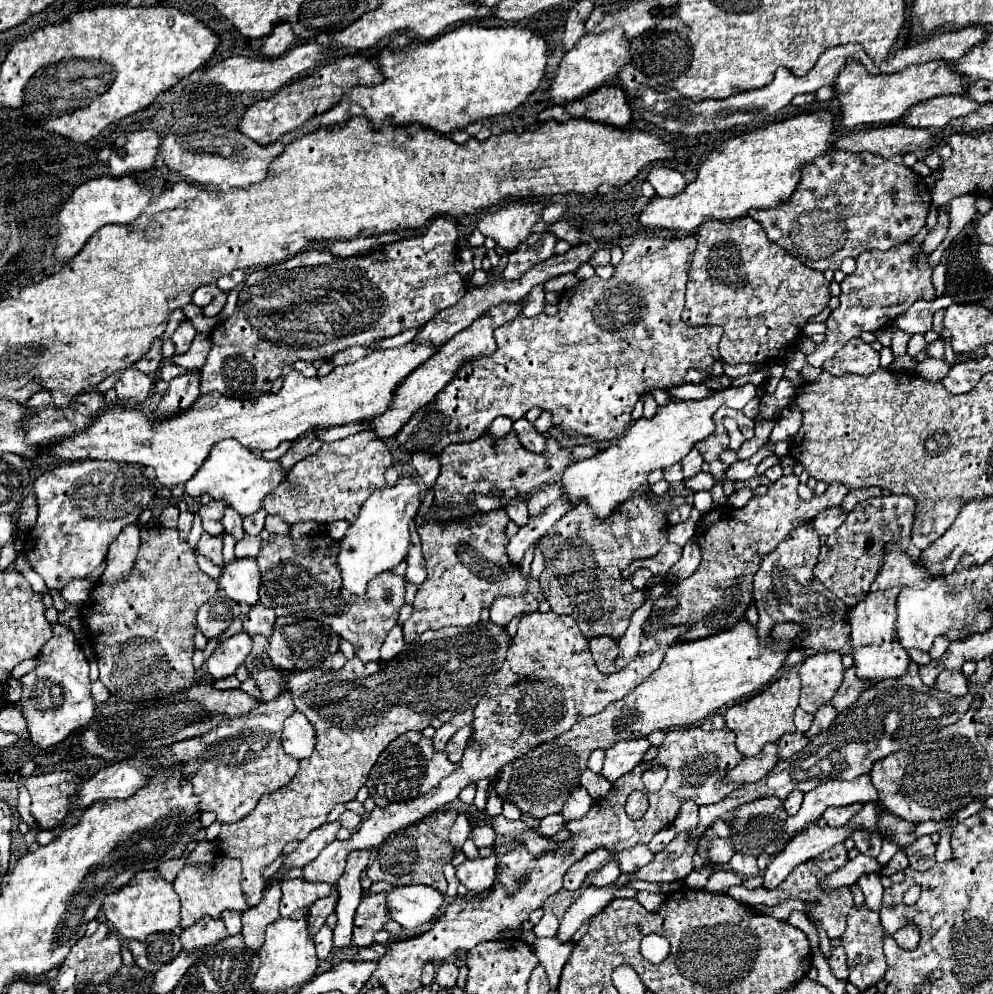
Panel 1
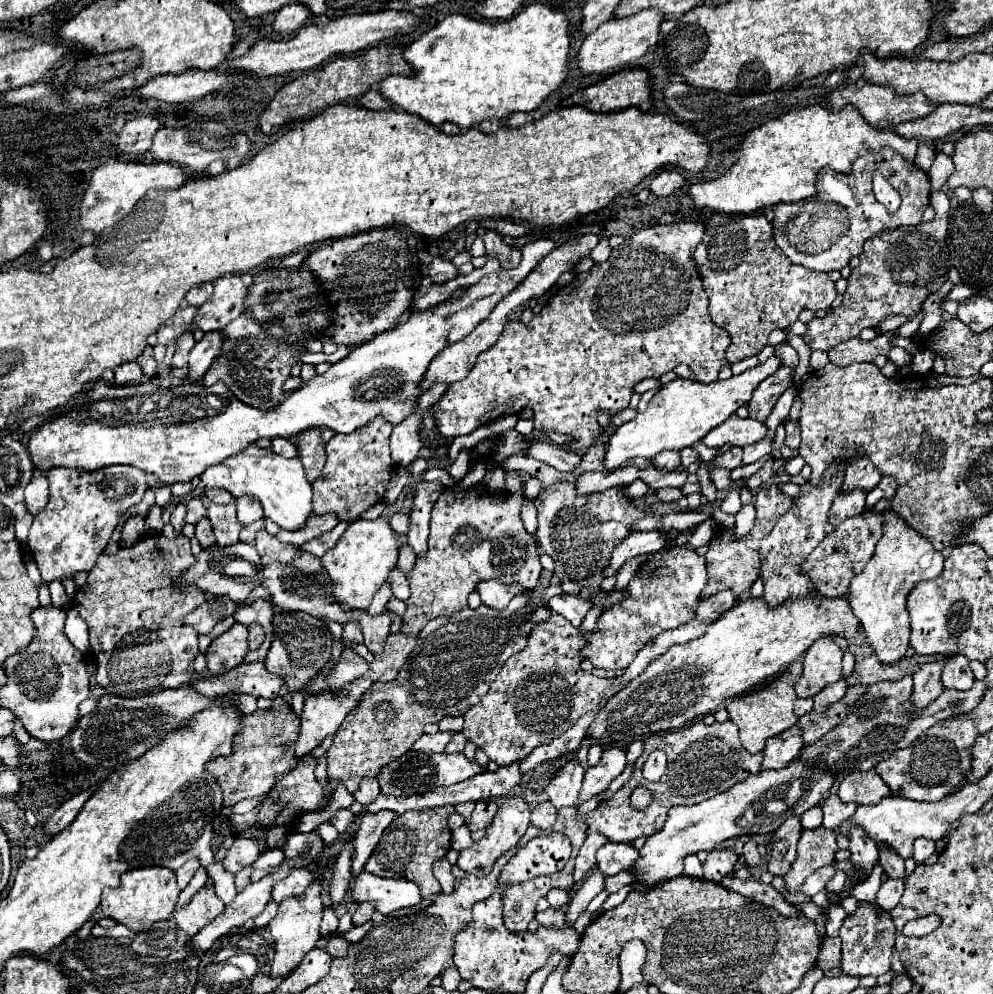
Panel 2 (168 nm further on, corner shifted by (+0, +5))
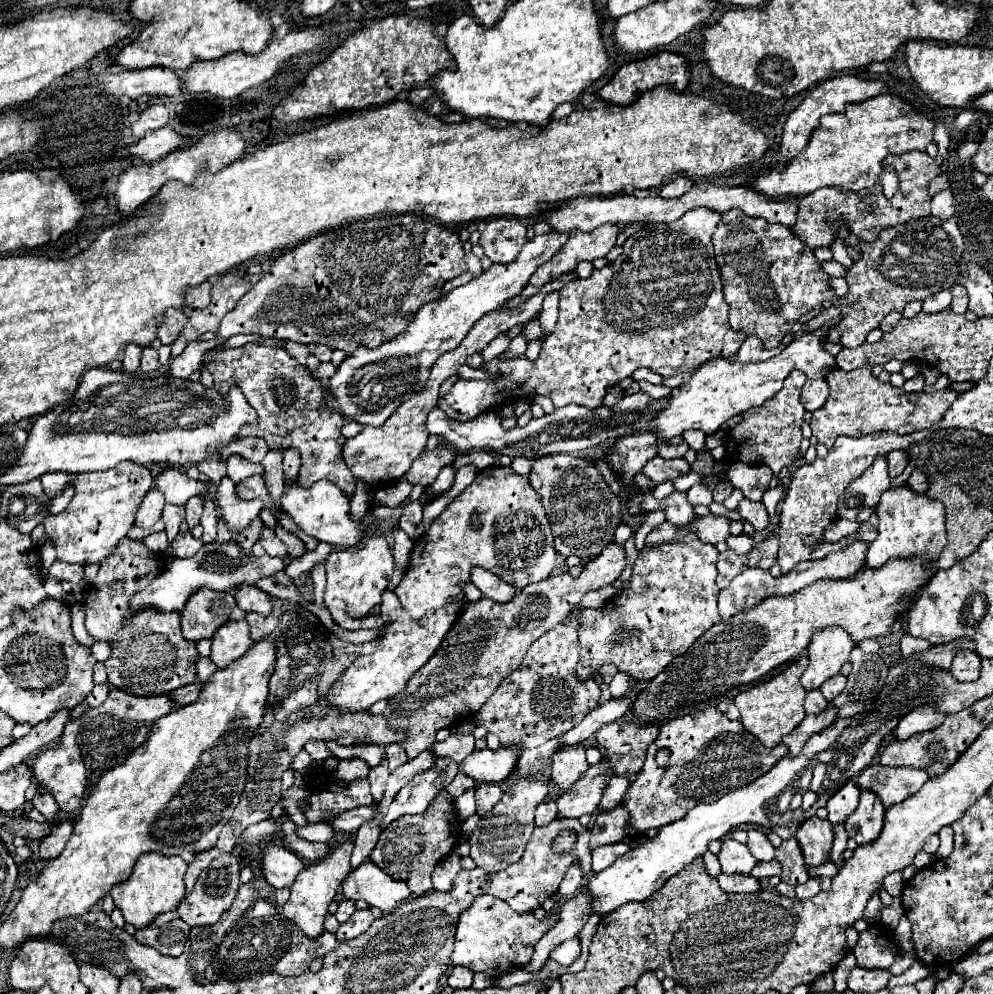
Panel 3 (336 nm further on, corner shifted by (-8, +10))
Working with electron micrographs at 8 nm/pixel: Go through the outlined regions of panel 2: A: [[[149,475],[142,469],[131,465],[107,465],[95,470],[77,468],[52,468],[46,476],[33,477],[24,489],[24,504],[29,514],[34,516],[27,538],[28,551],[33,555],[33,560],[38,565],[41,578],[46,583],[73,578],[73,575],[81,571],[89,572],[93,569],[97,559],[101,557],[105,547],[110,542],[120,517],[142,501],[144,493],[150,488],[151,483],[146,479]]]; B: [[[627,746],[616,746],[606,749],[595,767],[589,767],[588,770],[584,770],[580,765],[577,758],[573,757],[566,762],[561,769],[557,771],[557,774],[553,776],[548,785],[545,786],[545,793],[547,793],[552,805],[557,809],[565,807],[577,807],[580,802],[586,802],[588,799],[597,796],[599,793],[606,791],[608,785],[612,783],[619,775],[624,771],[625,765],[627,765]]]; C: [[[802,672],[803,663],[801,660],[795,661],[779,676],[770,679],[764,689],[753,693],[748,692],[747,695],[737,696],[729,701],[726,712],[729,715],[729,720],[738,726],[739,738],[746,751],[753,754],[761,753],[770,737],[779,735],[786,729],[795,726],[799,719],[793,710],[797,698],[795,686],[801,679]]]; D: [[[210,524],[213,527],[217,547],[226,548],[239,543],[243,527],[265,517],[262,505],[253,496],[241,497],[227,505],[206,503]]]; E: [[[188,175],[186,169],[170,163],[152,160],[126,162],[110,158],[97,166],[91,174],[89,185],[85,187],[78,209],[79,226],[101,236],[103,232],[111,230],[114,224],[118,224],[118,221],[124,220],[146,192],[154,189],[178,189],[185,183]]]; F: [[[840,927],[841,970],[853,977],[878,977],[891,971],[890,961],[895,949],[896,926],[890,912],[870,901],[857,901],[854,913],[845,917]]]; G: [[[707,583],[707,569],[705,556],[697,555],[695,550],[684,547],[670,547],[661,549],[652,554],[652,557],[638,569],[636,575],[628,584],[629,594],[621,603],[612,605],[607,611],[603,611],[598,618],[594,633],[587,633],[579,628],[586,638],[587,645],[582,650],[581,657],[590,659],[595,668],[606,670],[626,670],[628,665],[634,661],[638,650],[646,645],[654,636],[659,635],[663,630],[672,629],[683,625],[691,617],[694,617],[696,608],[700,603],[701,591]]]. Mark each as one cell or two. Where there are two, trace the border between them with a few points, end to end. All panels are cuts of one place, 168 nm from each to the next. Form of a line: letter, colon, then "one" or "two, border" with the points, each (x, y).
A: two, border (45, 476), (48, 485), (46, 504), (34, 516)
B: two, border (585, 770), (581, 783), (581, 801)
C: one
D: two, border (235, 502), (236, 518), (243, 526)
E: one
F: one
G: one

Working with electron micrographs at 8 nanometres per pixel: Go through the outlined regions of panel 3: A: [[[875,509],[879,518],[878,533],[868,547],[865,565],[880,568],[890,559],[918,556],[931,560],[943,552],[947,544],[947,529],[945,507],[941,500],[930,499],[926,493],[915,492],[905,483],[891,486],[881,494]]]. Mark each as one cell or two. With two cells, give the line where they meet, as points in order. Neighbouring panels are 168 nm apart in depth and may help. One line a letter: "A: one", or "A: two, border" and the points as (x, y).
A: one

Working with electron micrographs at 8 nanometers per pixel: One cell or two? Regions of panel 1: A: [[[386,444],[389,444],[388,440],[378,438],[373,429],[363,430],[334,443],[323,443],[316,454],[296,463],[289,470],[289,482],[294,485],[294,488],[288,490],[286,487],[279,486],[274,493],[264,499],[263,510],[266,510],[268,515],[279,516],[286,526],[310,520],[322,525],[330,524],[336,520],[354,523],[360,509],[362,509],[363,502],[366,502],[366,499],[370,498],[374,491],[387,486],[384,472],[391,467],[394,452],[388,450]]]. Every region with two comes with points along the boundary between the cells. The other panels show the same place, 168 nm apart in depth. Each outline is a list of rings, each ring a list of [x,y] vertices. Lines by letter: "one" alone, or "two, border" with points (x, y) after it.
A: one

